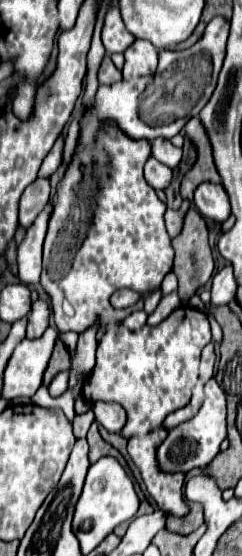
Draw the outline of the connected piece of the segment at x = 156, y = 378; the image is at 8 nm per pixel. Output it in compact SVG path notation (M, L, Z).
M178 307L166 317L160 325L150 327L144 325L138 331L126 329L122 323L112 325L108 331L102 333L98 349L96 349L96 367L92 369L92 375L84 379L82 385L82 397L92 405L94 401L114 401L120 403L128 413L128 423L122 431L124 437L130 437L134 433L144 435L156 427L160 427L172 411L184 407L192 395L192 387L198 381L198 365L200 365L200 353L202 349L212 341L210 335L210 323L208 317L192 307Z

